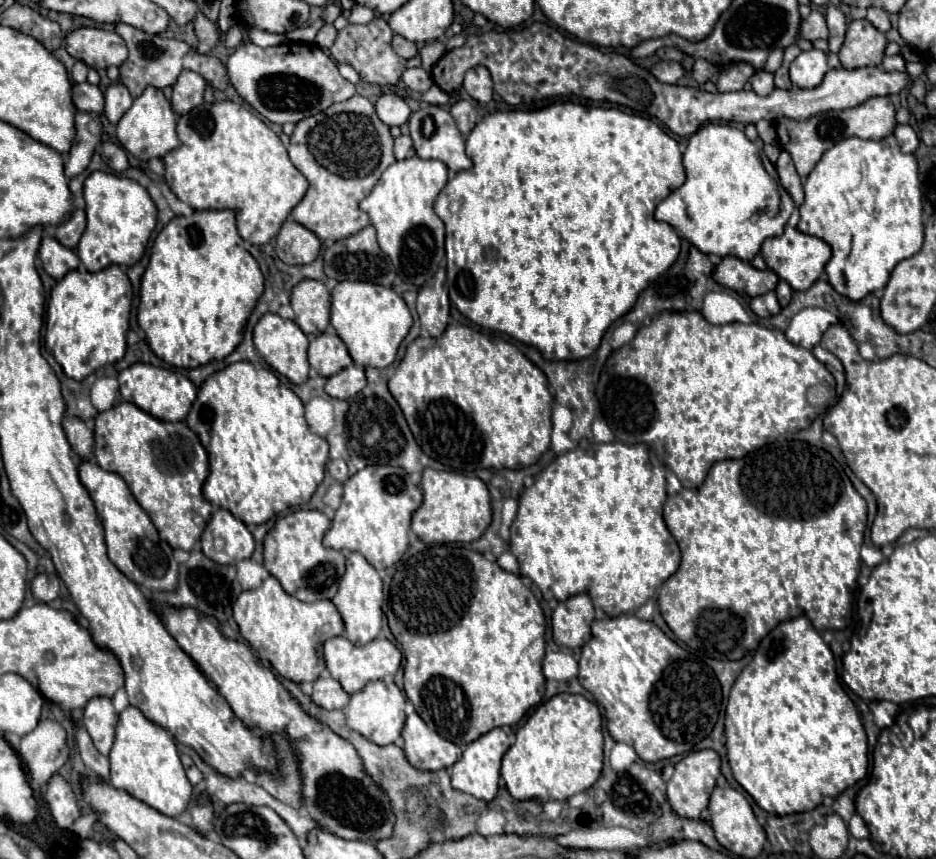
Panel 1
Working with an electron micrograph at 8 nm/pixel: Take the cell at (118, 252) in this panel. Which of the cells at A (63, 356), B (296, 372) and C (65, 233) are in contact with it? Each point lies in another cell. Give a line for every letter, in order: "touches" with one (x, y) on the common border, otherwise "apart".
A: touches (102, 269)
B: apart
C: touches (84, 228)

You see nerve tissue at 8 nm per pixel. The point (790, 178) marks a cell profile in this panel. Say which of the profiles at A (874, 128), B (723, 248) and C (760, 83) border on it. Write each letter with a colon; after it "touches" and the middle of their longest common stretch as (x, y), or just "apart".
A: touches (792, 162)
B: touches (784, 188)
C: apart

